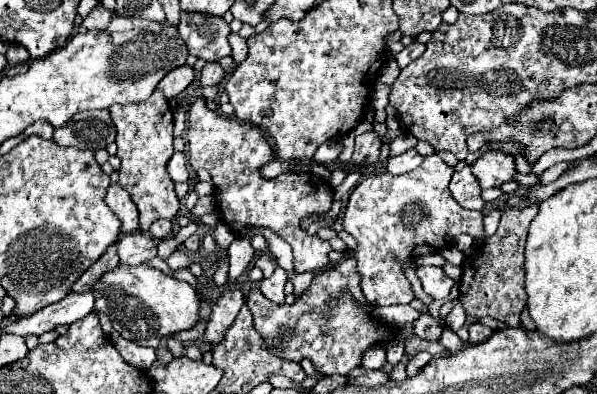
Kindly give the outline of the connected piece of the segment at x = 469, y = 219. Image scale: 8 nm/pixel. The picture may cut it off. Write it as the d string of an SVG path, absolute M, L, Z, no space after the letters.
M431 154L423 160L423 164L407 174L393 176L389 172L370 175L361 180L361 184L353 190L349 196L349 204L345 210L343 218L343 228L357 240L357 268L361 272L361 288L365 298L375 304L375 306L391 306L391 304L409 304L415 296L411 290L409 280L405 278L401 270L401 262L407 260L417 260L421 256L427 256L435 252L433 246L449 246L451 240L457 234L469 234L473 238L483 234L483 214L481 212L471 212L457 202L453 202L447 186L449 178L453 174L453 168L447 166L437 154Z

